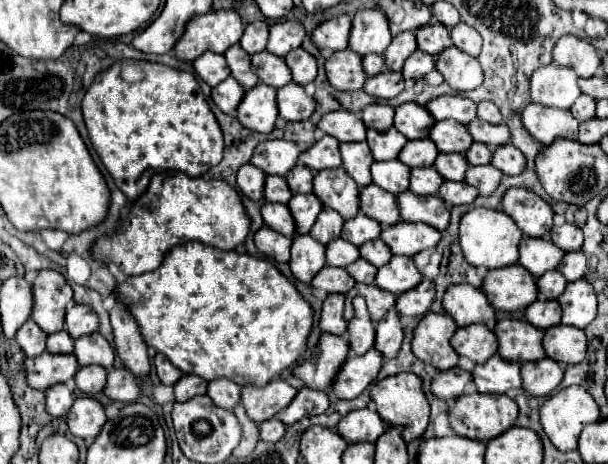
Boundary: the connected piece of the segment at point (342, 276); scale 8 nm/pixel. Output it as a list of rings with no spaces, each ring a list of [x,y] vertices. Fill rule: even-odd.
[[[325,265],[313,277],[311,285],[315,289],[323,289],[325,293],[347,293],[355,285],[355,279],[351,279],[351,275],[347,275],[345,269],[335,269],[335,267]]]

